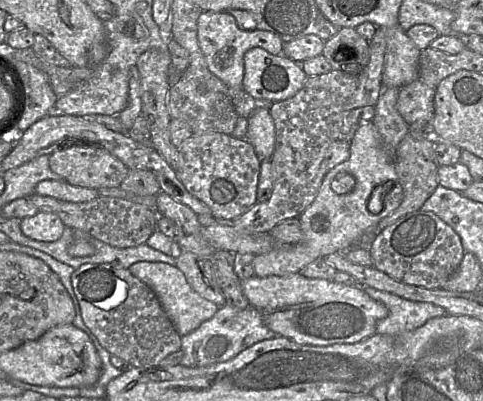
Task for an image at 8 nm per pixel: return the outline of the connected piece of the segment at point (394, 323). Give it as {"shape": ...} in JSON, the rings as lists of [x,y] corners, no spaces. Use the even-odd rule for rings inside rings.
{"shape":[[[362,284],[363,290],[388,309],[388,315],[376,325],[376,333],[398,336],[414,331],[429,319],[448,315],[440,306],[414,302]]]}

